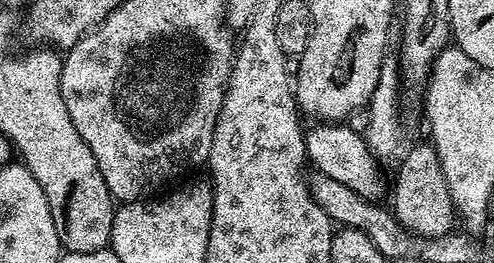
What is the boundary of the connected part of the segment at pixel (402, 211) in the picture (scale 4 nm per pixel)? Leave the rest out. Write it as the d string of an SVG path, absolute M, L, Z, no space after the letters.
M430 142L419 143L416 147L411 147L402 152L401 160L403 164L399 167L399 172L395 175L395 204L393 210L397 221L406 231L414 233L420 240L440 239L443 235L452 234L453 228L456 226L457 216L455 214L455 206L451 200L449 193L449 185L445 185L445 173L441 173L441 165L439 158Z

